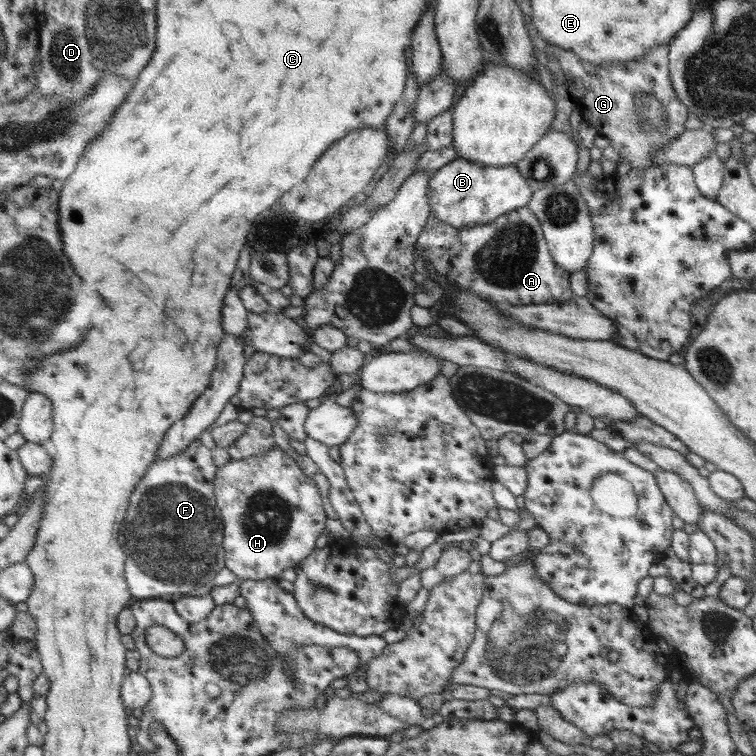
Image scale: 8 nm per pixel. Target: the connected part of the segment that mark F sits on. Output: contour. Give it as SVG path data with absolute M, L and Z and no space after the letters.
M197 440L185 452L171 456L169 460L157 459L133 491L119 540L127 556L126 577L134 601L157 600L165 594L190 595L194 587L213 585L217 574L226 568L224 520L214 484L218 470L211 449Z

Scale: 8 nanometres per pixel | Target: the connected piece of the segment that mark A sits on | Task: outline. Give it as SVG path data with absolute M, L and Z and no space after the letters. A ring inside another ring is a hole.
M528 206L504 214L489 224L477 224L473 228L453 228L432 214L425 230L421 232L416 248L416 272L429 278L433 275L447 276L451 284L457 284L457 288L461 290L475 292L483 300L523 306L561 304L575 298L571 289L570 273L552 259L544 240L541 222Z

